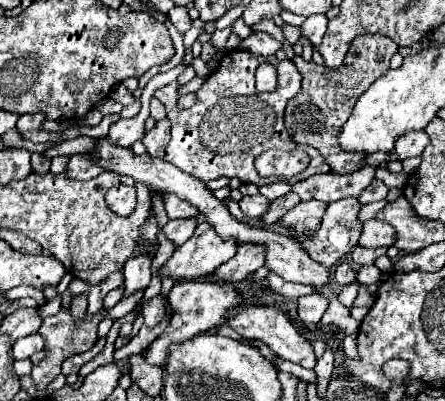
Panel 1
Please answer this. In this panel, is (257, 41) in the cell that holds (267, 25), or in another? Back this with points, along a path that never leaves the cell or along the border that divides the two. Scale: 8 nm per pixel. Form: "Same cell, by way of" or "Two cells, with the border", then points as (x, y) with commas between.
Two cells, with the border (253, 32), (266, 32), (267, 34), (269, 34), (269, 36), (272, 36), (273, 38), (275, 38), (275, 40), (278, 40), (282, 43)

